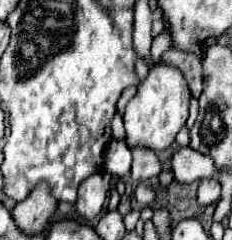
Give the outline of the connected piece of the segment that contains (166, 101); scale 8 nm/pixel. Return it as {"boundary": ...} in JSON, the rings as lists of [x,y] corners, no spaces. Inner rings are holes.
{"boundary":[[[157,62],[145,80],[139,84],[137,94],[125,108],[125,132],[129,146],[147,146],[151,150],[165,150],[175,142],[177,132],[185,126],[189,116],[189,84],[183,72],[167,62]]]}

